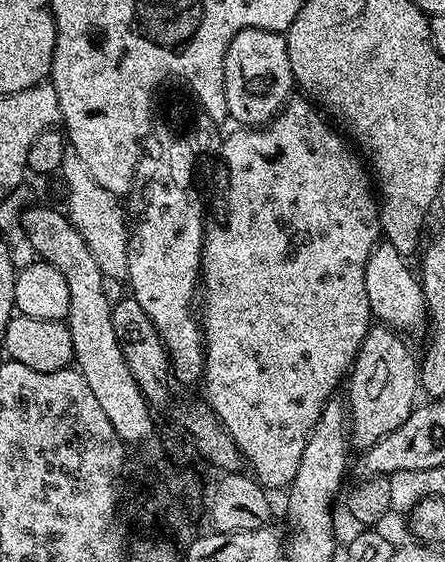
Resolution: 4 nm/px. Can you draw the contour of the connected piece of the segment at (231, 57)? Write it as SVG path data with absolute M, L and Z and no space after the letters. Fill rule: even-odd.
M245 28L235 34L224 54L224 98L228 98L229 119L235 120L235 125L269 124L281 112L295 88L283 33Z

